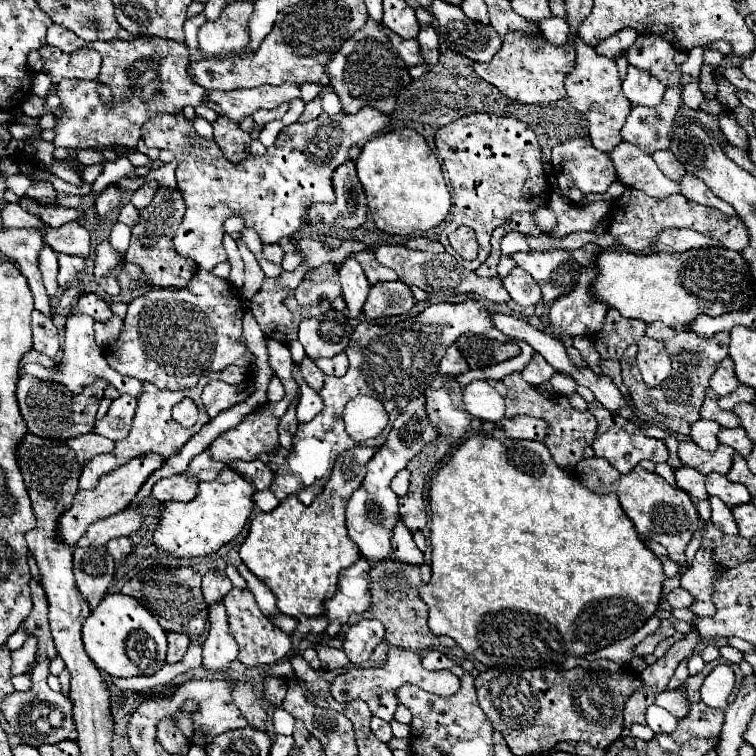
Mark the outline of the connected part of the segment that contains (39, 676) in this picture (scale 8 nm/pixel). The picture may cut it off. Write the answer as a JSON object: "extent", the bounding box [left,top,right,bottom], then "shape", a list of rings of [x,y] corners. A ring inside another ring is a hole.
{"extent":[1,657,77,748],"shape":[[[39,657],[37,664],[31,670],[33,688],[29,692],[9,694],[1,706],[3,716],[9,722],[9,726],[13,728],[13,732],[17,732],[25,744],[31,744],[35,748],[41,744],[57,744],[61,740],[77,738],[77,730],[75,730],[75,722],[73,722],[73,702],[69,696],[53,692],[47,686],[47,682],[45,682],[47,674],[49,674],[49,660]]]}

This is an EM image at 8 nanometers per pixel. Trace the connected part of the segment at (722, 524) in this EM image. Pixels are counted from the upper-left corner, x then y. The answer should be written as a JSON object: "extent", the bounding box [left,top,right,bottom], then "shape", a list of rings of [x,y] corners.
{"extent":[709,498,737,534],"shape":[[[709,498],[711,502],[711,522],[715,528],[719,528],[723,534],[737,534],[737,524],[733,522],[731,510],[719,500],[719,498]]]}

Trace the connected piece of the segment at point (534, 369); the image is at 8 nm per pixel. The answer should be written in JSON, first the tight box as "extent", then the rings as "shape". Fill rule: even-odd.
{"extent":[521,354,555,386],"shape":[[[533,354],[531,362],[521,370],[521,376],[525,382],[539,386],[539,384],[547,382],[553,376],[553,372],[555,370],[545,362],[545,358],[541,358],[541,354]]]}

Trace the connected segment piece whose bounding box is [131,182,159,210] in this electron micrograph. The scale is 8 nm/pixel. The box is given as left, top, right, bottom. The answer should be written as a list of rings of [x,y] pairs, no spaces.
[[[147,182],[143,188],[139,188],[137,192],[133,192],[133,196],[131,196],[131,202],[135,204],[135,208],[145,208],[145,206],[149,206],[149,202],[153,200],[153,196],[155,196],[155,192],[159,190],[159,184],[157,182]]]

